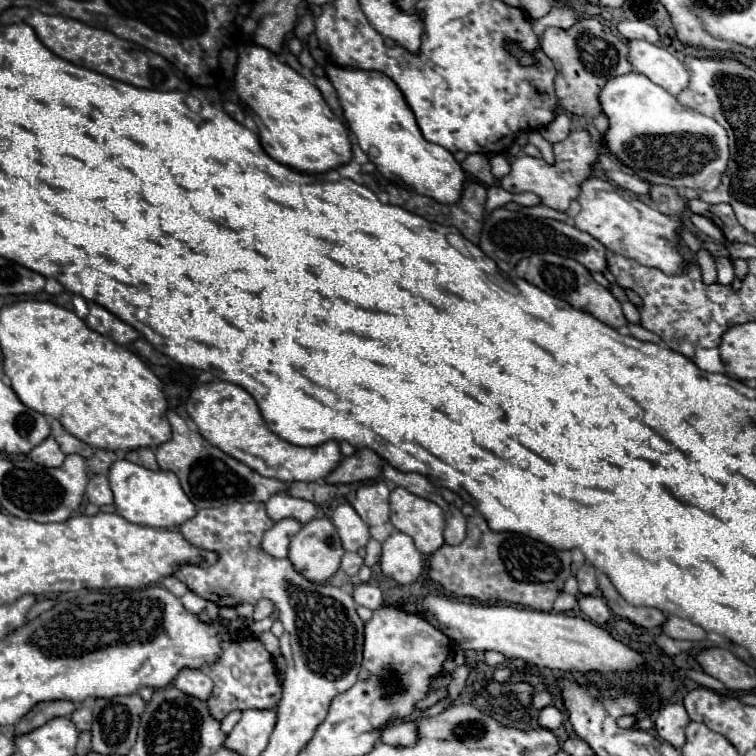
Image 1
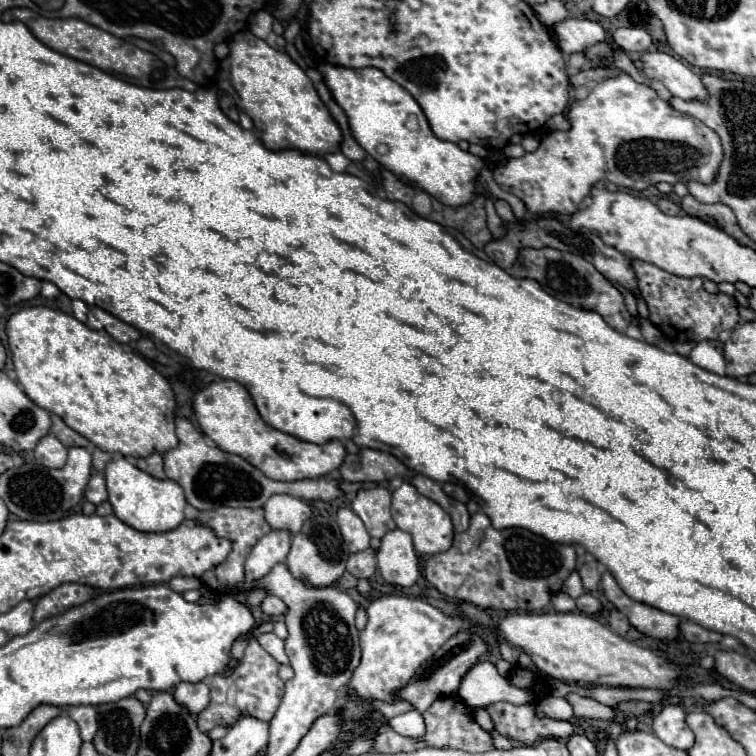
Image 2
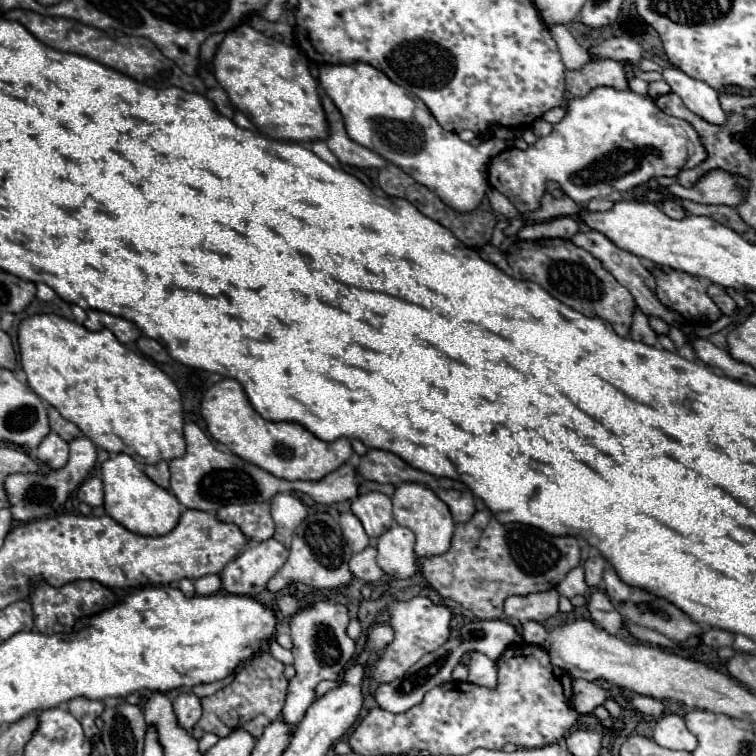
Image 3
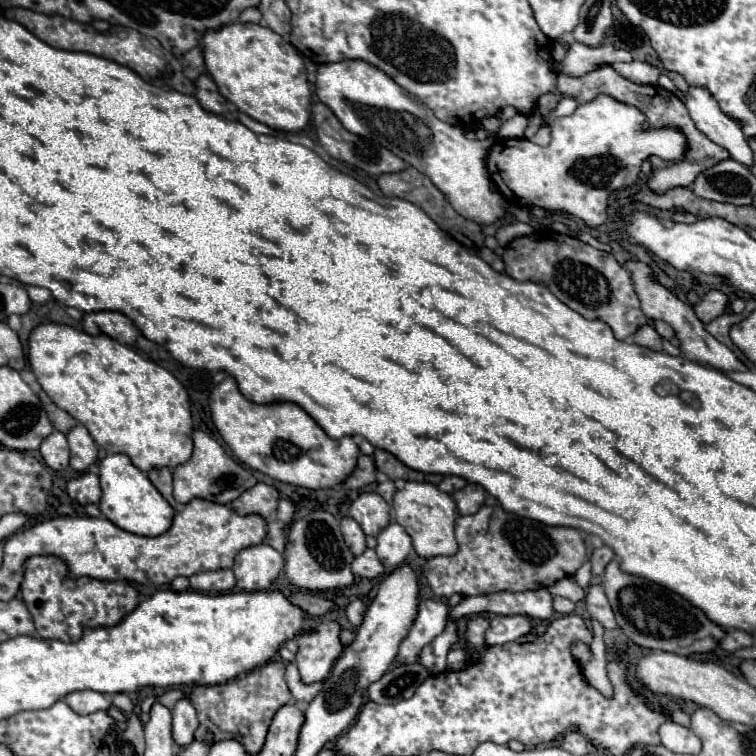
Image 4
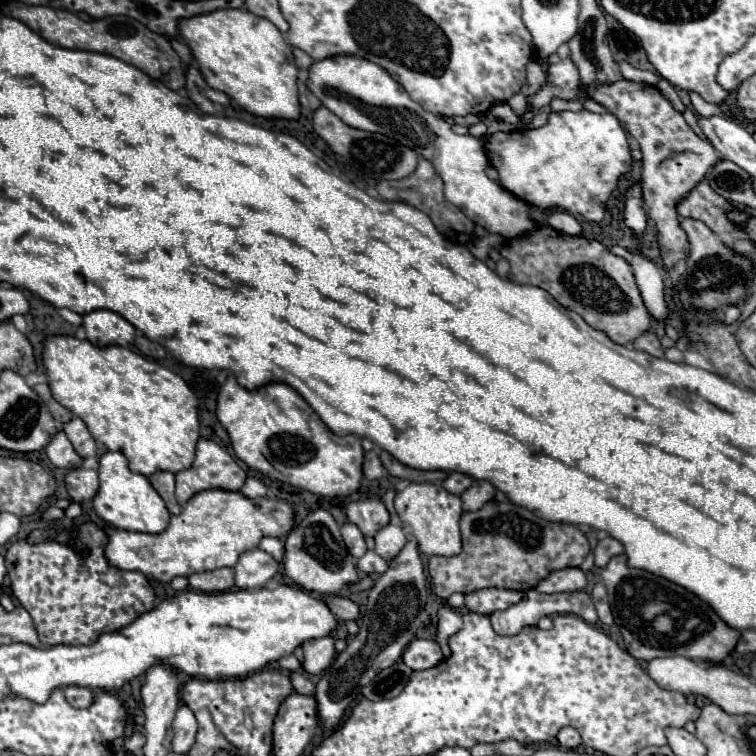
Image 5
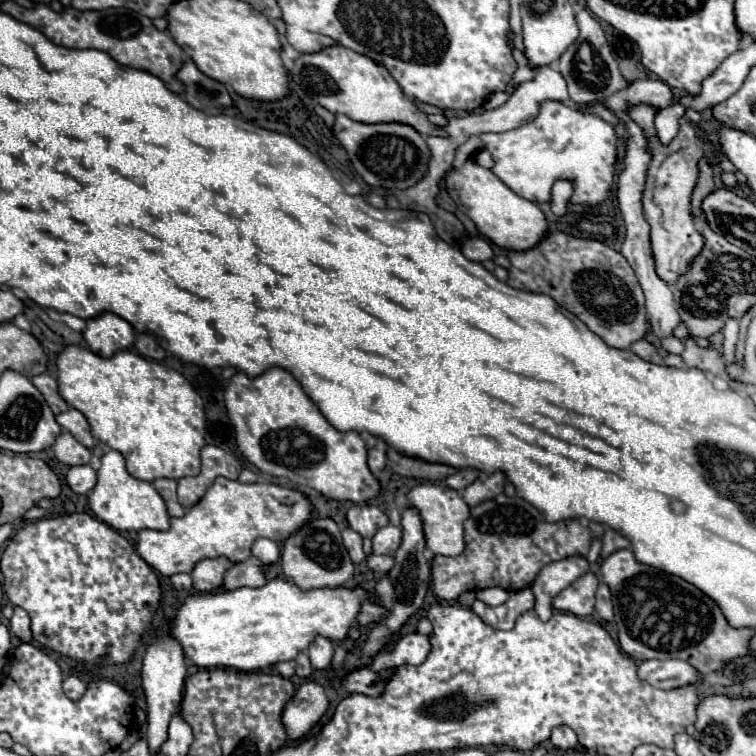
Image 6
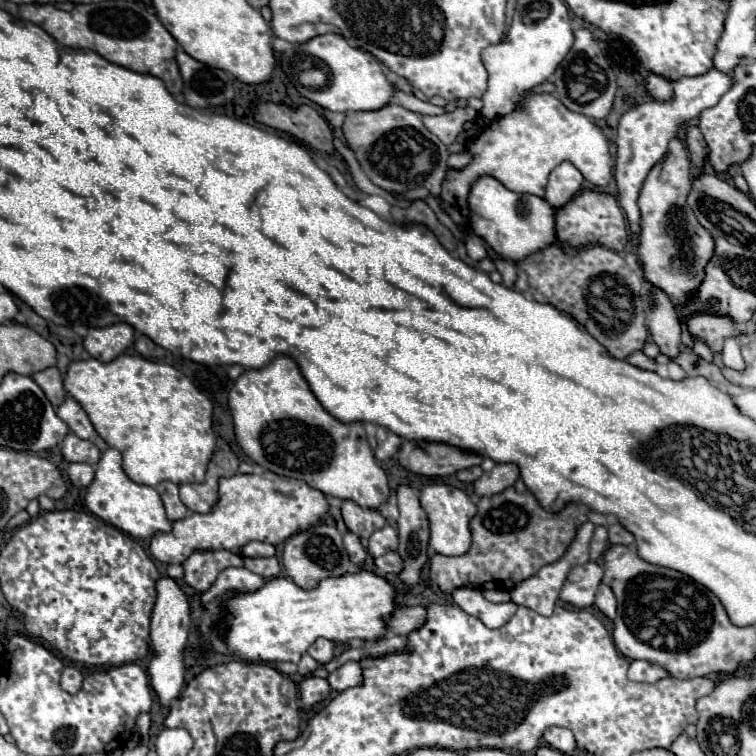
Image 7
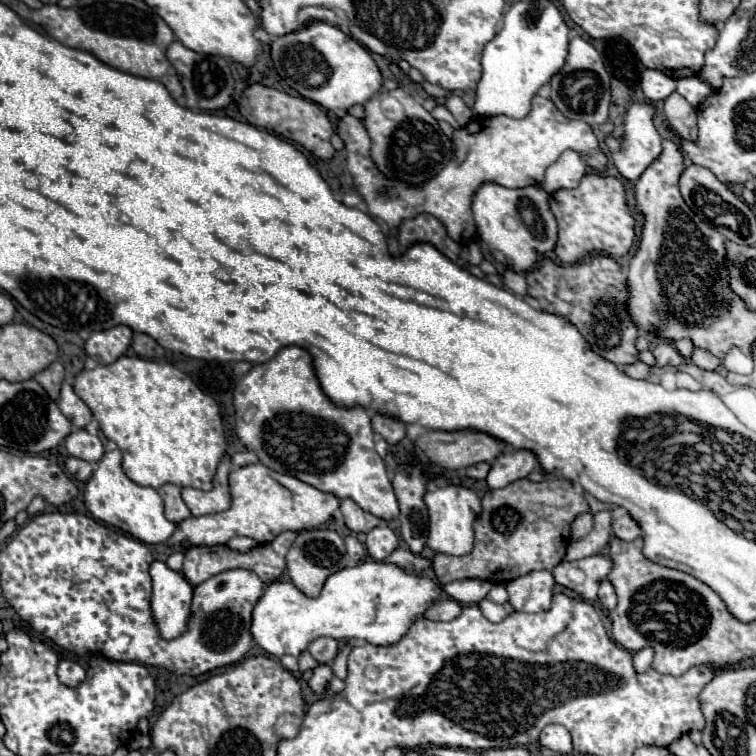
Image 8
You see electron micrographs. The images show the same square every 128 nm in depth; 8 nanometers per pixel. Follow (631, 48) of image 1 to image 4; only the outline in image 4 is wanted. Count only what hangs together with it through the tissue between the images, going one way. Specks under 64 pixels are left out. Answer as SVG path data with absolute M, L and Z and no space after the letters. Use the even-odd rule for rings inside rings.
M690 86L684 98L696 128L704 132L712 142L726 148L734 160L750 166L752 150L746 142L746 136L742 134L740 126L720 110L712 94L704 86Z

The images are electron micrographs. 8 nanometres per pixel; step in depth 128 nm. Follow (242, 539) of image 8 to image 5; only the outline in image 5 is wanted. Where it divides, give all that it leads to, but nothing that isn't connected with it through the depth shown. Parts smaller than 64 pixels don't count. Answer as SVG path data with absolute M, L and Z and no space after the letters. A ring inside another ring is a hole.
M264 538L258 548L264 550L264 552L268 552L268 554L272 554L278 562L280 562L282 556L284 556L284 544L282 544L278 538Z

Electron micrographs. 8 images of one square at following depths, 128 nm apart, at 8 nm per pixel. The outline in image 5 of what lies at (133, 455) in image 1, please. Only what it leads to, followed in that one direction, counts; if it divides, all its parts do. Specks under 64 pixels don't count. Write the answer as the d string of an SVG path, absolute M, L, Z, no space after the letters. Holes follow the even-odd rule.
M154 472L148 480L156 488L156 492L162 496L162 500L166 502L170 514L178 514L180 504L174 498L174 474L172 472Z

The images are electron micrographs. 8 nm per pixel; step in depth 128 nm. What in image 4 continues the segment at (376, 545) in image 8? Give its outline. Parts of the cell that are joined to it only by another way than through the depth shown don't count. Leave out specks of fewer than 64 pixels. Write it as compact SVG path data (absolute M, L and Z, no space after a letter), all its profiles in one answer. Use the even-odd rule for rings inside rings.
M392 522L388 528L384 528L384 532L378 534L376 554L386 568L402 566L410 550L412 550L412 538L400 524Z

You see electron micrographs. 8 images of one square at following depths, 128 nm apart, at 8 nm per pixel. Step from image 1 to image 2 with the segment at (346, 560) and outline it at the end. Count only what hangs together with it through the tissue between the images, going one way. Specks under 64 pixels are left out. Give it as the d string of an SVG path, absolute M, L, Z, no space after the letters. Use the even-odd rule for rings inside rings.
M368 548L364 552L356 552L356 554L350 554L348 558L348 564L346 564L346 570L356 576L356 578L370 578L376 570L376 556L374 556L374 550Z

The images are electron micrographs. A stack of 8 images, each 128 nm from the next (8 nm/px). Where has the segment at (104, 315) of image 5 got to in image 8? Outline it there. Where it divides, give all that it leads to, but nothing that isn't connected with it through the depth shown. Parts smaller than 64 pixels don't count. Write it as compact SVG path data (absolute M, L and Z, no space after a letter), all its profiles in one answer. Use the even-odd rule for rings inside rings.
M114 326L110 330L92 332L86 340L86 354L98 364L112 364L126 354L132 342L132 330L128 326Z

